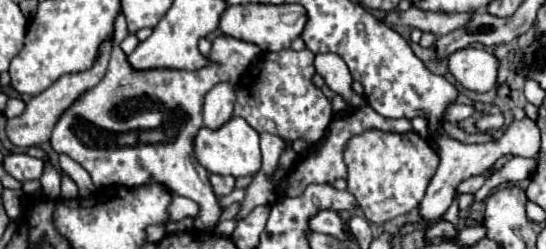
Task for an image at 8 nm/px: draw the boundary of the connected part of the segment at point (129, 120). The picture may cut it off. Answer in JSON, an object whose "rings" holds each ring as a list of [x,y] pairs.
{"rings":[[[219,36],[213,42],[211,48],[211,62],[213,66],[201,68],[195,72],[185,70],[147,70],[145,74],[137,74],[131,70],[131,66],[125,62],[123,52],[119,46],[113,46],[113,54],[109,60],[107,74],[103,80],[87,90],[57,122],[51,146],[58,154],[67,154],[75,162],[79,162],[93,178],[93,184],[97,188],[109,188],[109,186],[143,186],[151,180],[165,184],[173,194],[187,196],[199,204],[199,212],[193,216],[193,226],[197,230],[215,230],[219,224],[219,218],[223,214],[223,208],[219,204],[219,198],[213,194],[209,172],[193,158],[193,134],[197,134],[197,126],[203,124],[203,98],[205,94],[217,84],[217,82],[231,82],[237,84],[259,60],[261,50],[249,42],[235,40],[231,36]]]}

